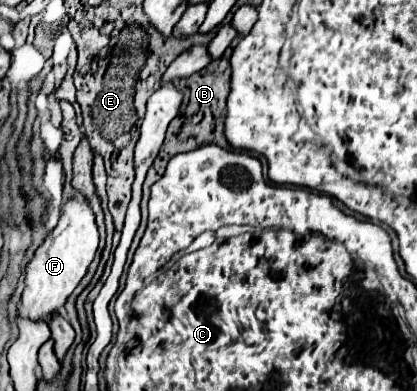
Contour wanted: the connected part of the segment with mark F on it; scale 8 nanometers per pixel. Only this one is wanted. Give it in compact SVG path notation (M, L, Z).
M78 194L76 198L68 200L62 206L58 226L50 232L46 242L36 250L32 262L26 266L26 288L22 292L22 304L20 304L22 316L34 322L38 320L50 322L50 318L58 314L60 308L64 308L68 296L86 276L88 266L94 260L96 248L98 248L98 228L94 222L94 214L88 202Z

